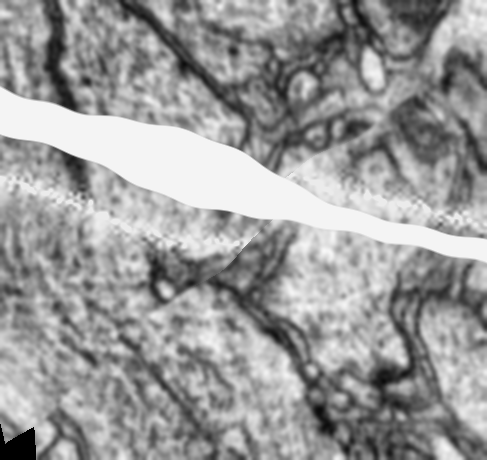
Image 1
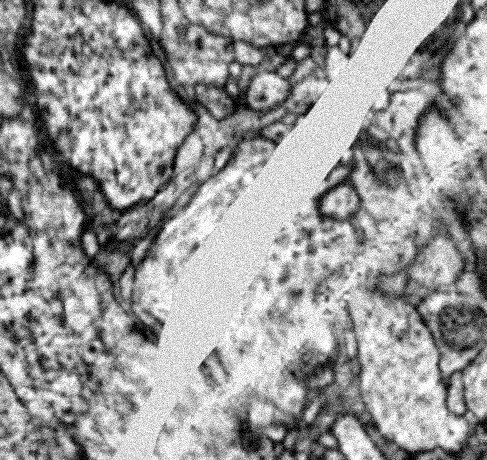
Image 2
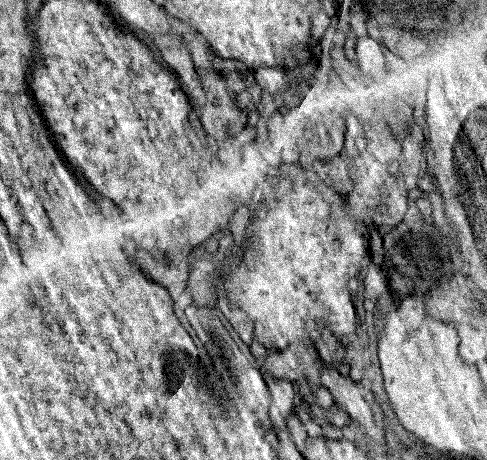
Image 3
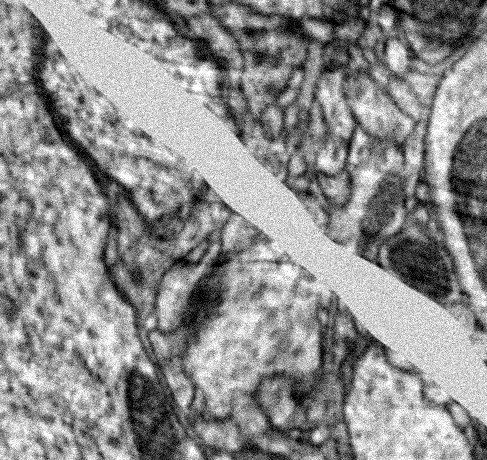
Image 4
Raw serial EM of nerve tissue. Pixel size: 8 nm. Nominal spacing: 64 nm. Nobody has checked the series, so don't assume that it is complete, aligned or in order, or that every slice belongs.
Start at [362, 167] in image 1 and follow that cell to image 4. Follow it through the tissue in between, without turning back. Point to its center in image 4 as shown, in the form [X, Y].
[336, 188]

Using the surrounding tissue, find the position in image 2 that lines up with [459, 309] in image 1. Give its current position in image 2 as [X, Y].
[402, 297]

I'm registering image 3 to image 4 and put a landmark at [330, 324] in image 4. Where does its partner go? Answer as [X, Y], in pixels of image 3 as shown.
[360, 288]

